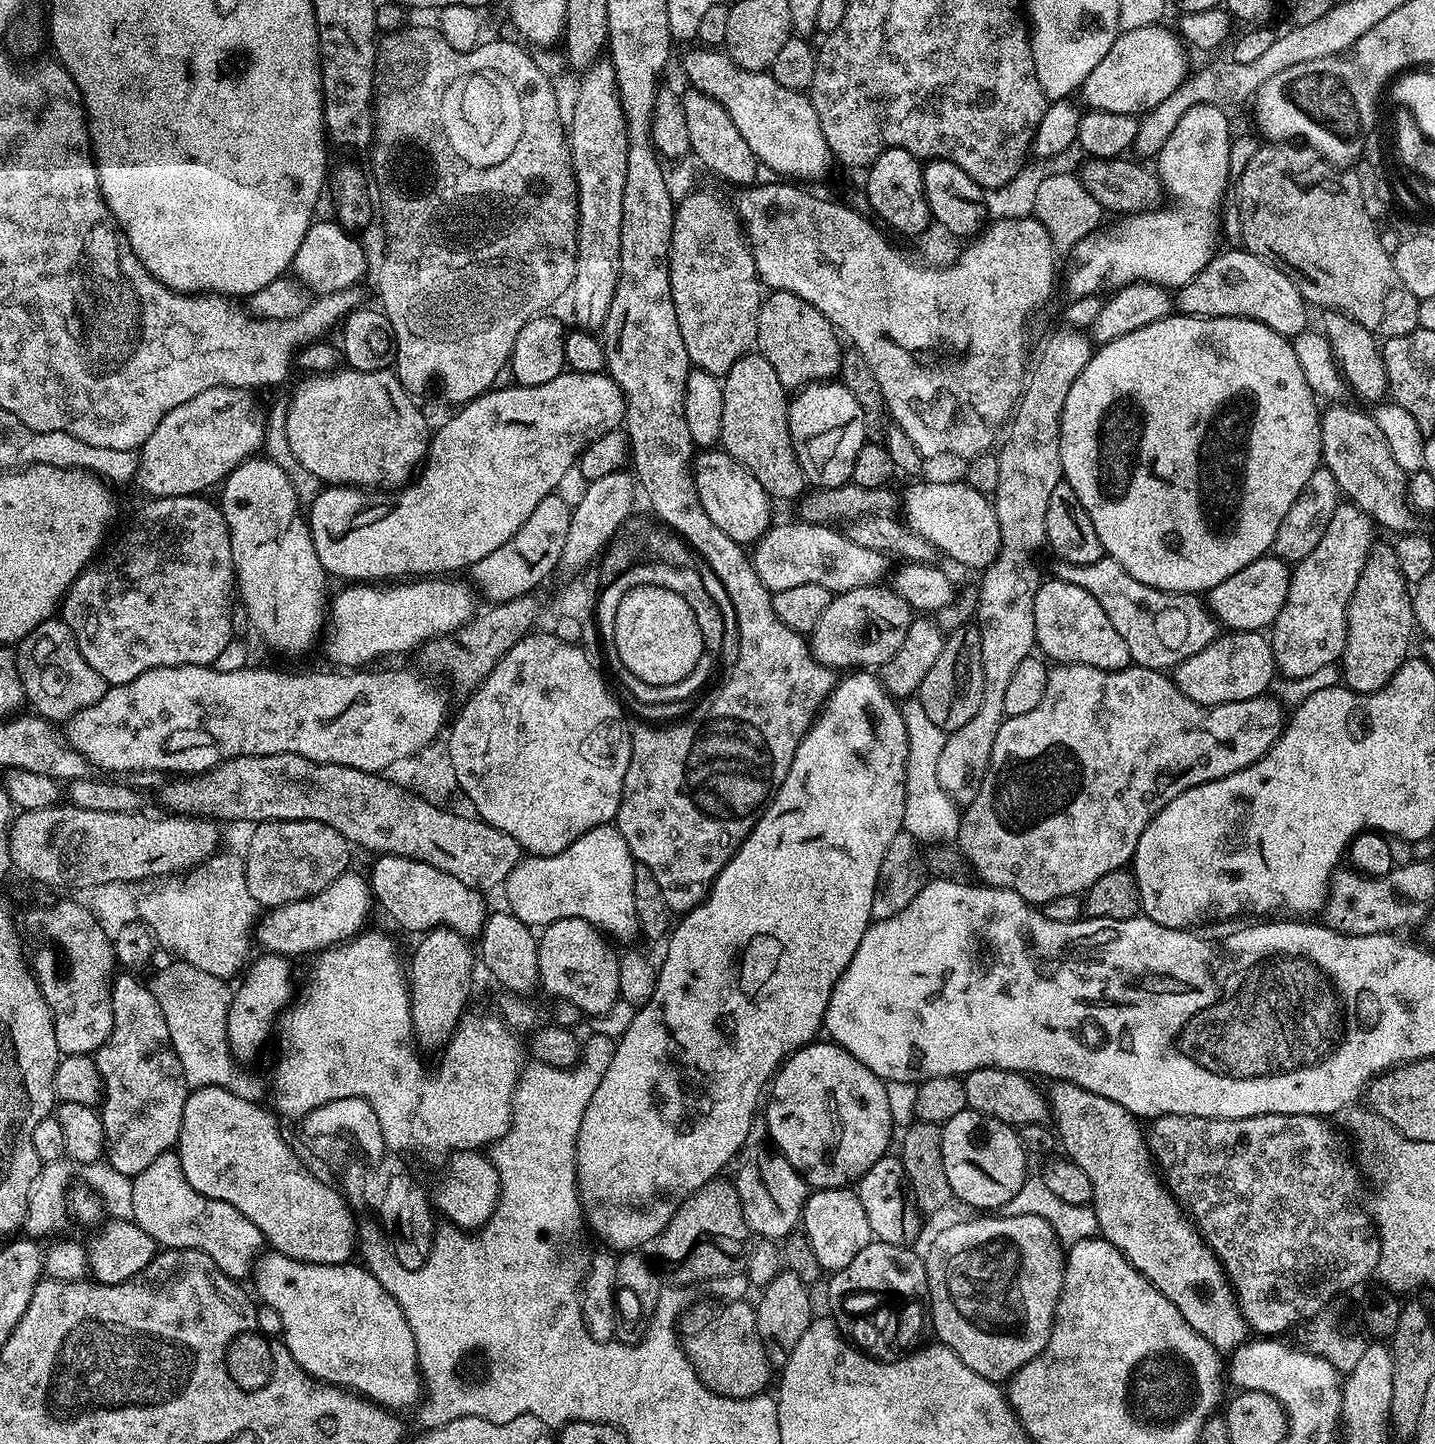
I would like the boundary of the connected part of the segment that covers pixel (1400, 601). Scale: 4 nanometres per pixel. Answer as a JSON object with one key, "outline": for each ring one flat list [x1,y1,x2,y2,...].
{"outline":[[1377,547,1369,556,1348,607,1348,633,1342,657,1342,680,1355,692,1384,688,1409,659,1408,647,1416,619,1412,613,1410,585,1398,570,1395,551]]}

